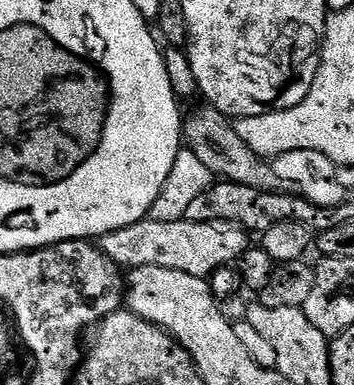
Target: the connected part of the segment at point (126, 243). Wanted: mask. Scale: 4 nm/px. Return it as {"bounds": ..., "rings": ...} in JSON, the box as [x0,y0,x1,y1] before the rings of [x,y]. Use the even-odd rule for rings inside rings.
{"bounds":[99,219,251,278],"rings":[[[146,219],[139,223],[131,223],[131,227],[111,231],[100,238],[99,248],[110,257],[117,265],[132,271],[139,267],[167,267],[171,271],[183,271],[187,275],[210,278],[215,271],[232,266],[240,262],[241,257],[251,248],[249,241],[250,234],[242,225],[237,225],[233,221],[208,221],[199,223],[182,219],[171,223],[159,223],[152,219]]]}

